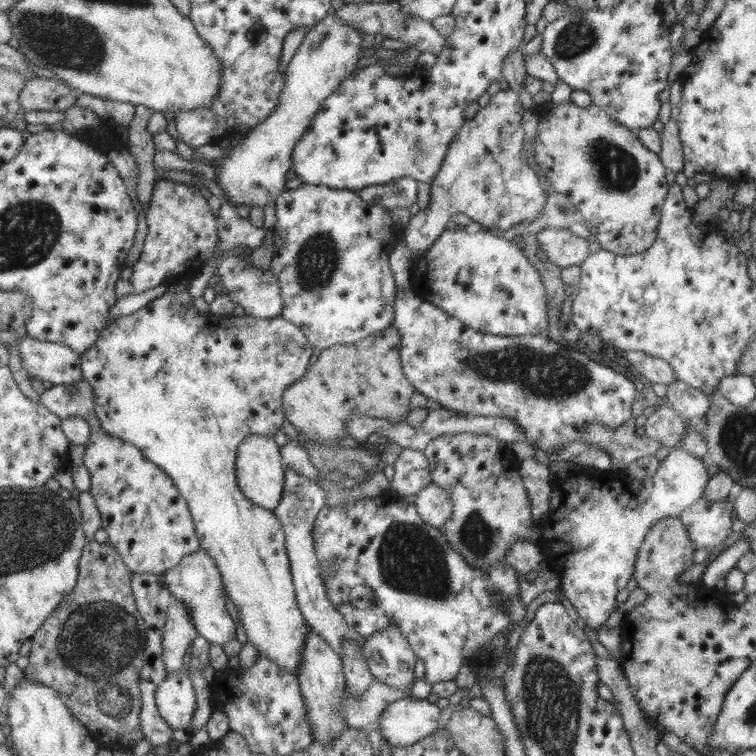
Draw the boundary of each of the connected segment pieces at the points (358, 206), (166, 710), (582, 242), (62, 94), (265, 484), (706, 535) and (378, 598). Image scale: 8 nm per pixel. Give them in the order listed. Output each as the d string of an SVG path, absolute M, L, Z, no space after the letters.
M302 184L296 189L286 189L275 200L276 223L274 232L274 248L270 269L277 276L280 294L283 300L281 316L292 321L307 336L308 342L313 348L328 349L335 344L352 344L367 336L374 335L391 326L394 320L394 301L397 284L389 265L389 254L394 250L398 242L398 230L402 226L390 217L390 213L384 207L368 203L358 196L358 193L348 188L328 188L320 184Z
M180 670L168 674L157 686L155 701L161 718L170 728L187 729L197 707L190 675Z
M542 229L536 236L542 255L560 268L579 265L590 254L590 239L566 229Z
M37 77L26 80L19 103L25 111L65 111L75 104L78 92L60 79Z
M252 434L240 442L235 460L235 477L242 495L254 504L270 511L278 506L284 492L285 467L281 447L273 437Z
M704 498L696 501L679 516L696 550L706 548L709 554L730 536L733 531L732 518L731 502Z
M391 490L385 491L380 496L362 497L357 502L348 506L336 506L328 508L324 506L317 515L316 526L313 528L312 536L314 538L315 553L321 566L326 566L323 578L325 581L325 593L332 603L332 606L343 616L348 627L354 629L365 639L372 637L376 631L392 625L402 631L402 635L410 643L412 650L417 658L421 658L425 664L425 673L423 678L433 685L435 682L455 680L456 675L462 663L467 658L473 661L473 664L479 669L479 652L489 645L494 638L498 637L502 631L511 631L526 618L527 607L520 599L520 583L518 582L518 572L508 563L502 563L496 567L488 567L486 570L471 567L446 540L443 531L432 526L428 526L418 514L414 503L407 503L404 497L400 497Z

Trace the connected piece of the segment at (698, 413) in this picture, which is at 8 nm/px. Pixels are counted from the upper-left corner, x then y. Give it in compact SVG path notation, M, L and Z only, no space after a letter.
M681 381L668 385L667 403L688 421L694 417L703 418L710 410L711 400L709 394L697 390Z

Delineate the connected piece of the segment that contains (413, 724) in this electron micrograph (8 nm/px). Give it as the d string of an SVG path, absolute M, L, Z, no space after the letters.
M410 696L389 704L376 727L390 747L404 748L438 729L440 711L437 703Z

